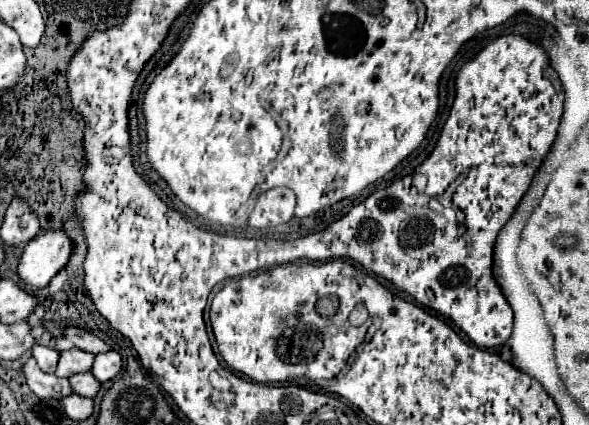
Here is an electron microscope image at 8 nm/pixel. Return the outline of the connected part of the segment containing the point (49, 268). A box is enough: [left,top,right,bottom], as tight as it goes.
[19,229,71,287]

